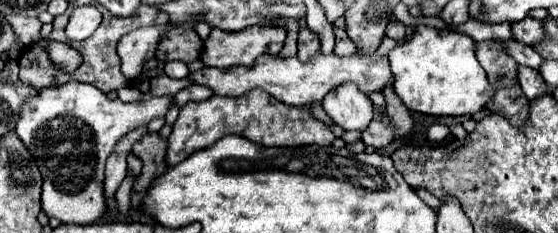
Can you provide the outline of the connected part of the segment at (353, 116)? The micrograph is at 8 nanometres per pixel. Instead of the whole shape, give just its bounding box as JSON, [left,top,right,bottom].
[323,85,373,131]

